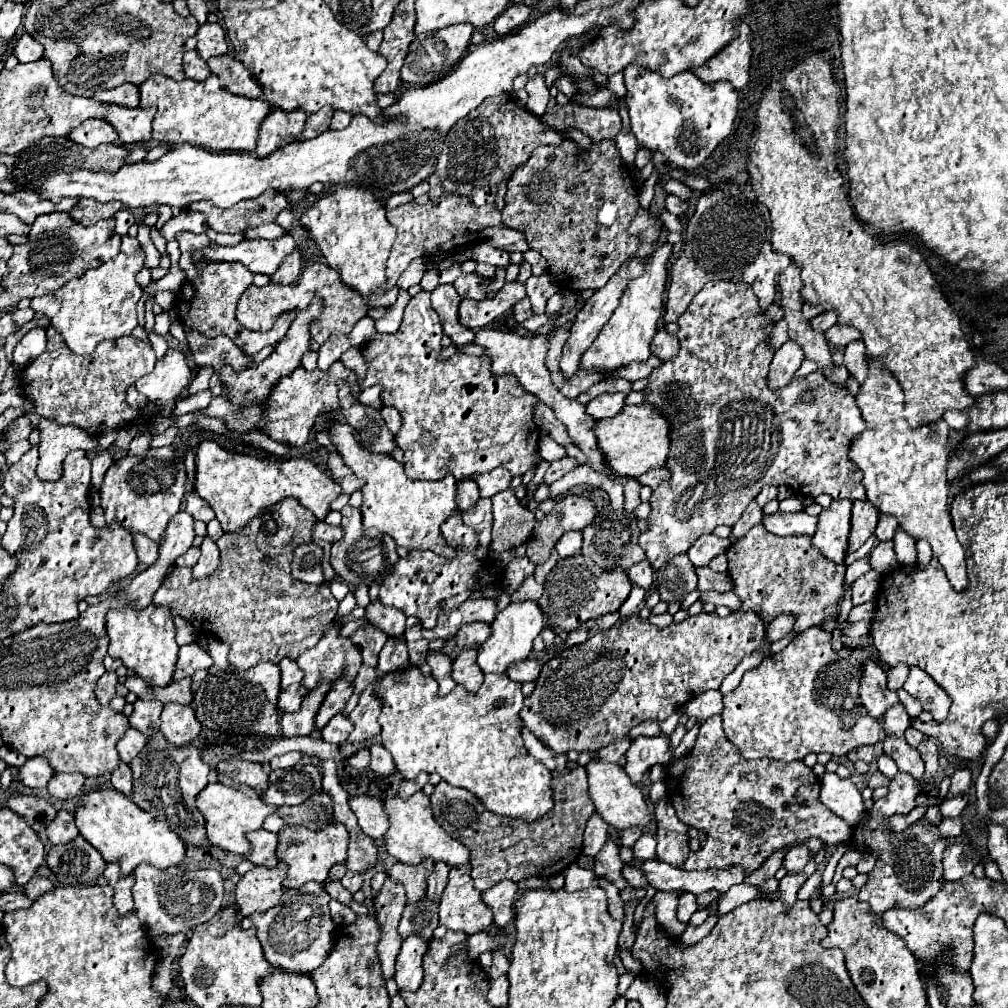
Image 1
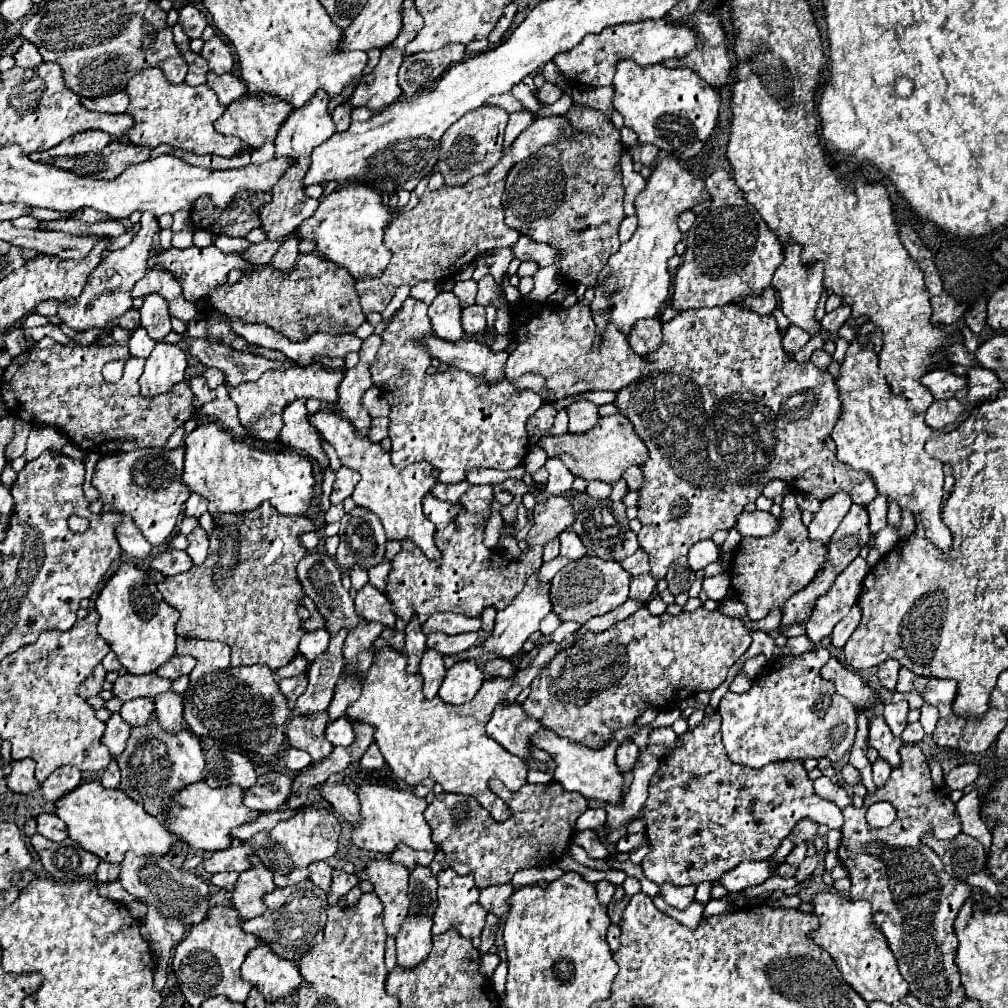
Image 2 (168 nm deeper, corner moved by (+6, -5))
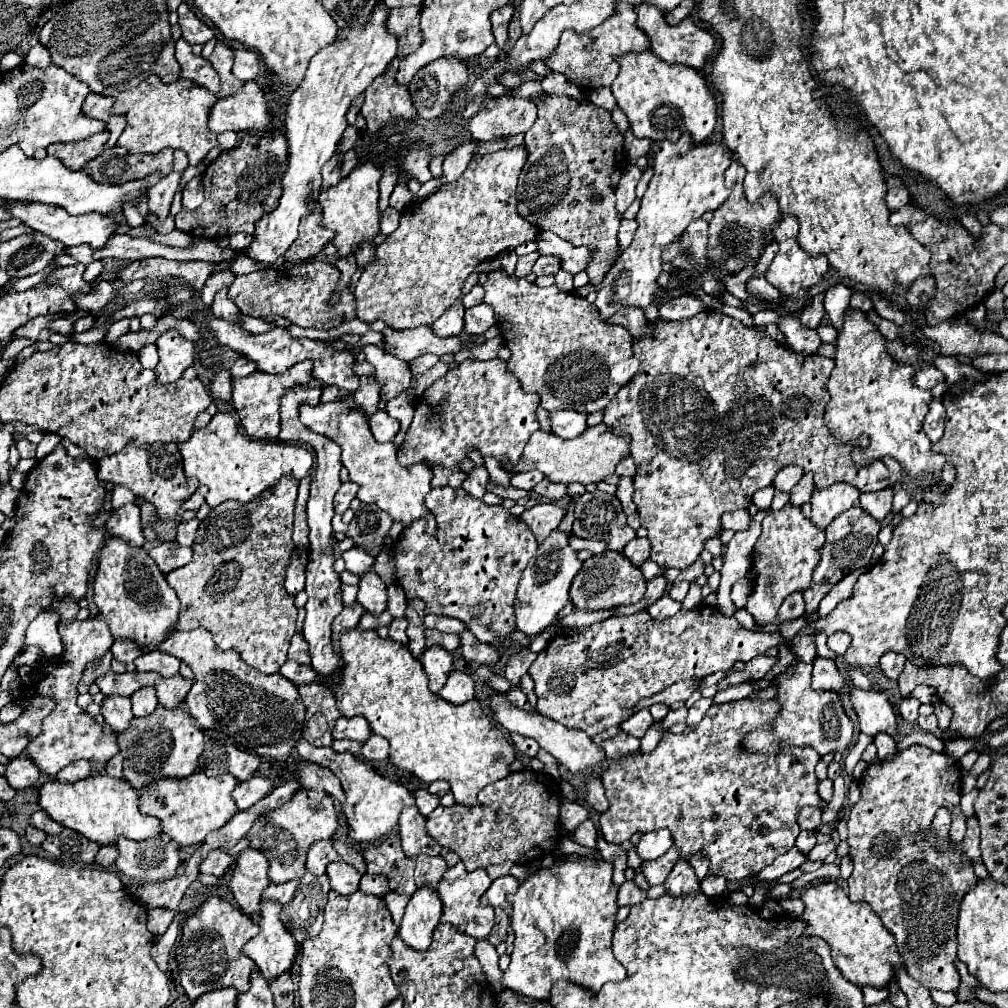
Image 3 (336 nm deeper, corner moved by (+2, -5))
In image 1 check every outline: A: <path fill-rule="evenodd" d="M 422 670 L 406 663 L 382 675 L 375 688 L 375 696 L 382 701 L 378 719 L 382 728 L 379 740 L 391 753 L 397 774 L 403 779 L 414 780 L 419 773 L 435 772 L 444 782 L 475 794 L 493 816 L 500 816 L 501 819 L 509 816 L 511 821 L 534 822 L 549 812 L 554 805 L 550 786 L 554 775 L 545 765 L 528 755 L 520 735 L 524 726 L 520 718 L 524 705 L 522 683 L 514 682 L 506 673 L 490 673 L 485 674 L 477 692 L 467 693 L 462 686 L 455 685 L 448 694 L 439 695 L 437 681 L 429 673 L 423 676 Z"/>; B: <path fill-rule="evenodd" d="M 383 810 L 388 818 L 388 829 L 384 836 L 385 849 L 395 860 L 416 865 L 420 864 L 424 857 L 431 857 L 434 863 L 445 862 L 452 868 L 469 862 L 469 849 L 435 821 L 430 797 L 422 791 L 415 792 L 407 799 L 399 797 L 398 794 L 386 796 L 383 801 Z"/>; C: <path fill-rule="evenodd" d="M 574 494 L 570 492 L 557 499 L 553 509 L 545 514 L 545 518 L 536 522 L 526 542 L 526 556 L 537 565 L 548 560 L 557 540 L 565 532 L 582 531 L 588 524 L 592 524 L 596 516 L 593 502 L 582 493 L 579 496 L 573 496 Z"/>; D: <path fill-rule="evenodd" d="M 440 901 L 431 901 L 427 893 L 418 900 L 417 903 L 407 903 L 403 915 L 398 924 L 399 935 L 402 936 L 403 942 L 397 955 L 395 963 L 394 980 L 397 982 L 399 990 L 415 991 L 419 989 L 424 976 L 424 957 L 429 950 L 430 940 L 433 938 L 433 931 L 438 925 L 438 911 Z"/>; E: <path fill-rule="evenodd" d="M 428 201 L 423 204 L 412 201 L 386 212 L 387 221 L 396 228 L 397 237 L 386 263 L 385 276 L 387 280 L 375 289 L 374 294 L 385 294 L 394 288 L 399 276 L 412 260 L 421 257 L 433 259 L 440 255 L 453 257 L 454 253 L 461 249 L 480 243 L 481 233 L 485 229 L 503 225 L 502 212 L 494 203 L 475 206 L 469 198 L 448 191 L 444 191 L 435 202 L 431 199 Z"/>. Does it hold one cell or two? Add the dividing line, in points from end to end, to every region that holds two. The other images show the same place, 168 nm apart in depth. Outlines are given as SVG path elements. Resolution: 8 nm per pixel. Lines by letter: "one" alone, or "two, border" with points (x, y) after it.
A: one
B: one
C: one
D: two, border (404, 939), (411, 933), (418, 933), (429, 940)
E: one

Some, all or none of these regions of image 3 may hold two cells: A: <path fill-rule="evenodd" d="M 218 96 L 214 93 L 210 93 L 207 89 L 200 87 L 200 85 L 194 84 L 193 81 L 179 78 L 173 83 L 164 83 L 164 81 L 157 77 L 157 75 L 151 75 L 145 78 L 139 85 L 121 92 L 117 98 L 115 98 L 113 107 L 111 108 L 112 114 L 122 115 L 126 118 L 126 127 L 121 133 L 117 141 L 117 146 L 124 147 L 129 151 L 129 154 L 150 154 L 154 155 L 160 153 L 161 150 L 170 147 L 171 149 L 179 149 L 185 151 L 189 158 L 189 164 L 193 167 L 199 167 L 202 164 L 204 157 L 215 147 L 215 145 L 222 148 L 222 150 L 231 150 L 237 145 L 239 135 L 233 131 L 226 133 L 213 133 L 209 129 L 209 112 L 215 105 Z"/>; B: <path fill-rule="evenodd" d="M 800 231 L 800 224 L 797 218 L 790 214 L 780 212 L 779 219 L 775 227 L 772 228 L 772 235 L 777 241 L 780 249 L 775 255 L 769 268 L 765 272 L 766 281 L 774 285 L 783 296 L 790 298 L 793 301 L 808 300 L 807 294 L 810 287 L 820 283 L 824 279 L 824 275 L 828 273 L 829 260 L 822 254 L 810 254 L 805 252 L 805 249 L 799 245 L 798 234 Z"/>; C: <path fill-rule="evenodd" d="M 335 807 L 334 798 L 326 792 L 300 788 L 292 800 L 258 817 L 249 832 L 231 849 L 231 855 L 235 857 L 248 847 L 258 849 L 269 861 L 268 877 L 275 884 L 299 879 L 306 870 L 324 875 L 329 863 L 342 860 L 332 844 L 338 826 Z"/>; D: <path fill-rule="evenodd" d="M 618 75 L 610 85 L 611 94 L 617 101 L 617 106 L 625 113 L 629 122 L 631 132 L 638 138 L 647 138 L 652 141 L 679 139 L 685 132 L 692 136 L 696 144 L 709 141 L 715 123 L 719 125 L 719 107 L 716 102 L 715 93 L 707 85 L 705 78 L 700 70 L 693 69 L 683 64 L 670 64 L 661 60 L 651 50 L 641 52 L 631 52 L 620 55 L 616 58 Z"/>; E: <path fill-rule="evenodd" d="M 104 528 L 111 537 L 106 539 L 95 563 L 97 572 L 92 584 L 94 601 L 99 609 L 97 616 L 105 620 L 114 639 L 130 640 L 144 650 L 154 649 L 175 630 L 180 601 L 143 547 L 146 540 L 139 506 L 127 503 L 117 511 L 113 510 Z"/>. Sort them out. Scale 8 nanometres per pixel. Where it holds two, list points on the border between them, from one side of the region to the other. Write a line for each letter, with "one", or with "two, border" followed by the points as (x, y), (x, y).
A: one
B: one
C: two, border (332, 839), (317, 839), (308, 848), (305, 858), (306, 869)
D: one
E: two, border (111, 537), (119, 536), (129, 545), (142, 546)

